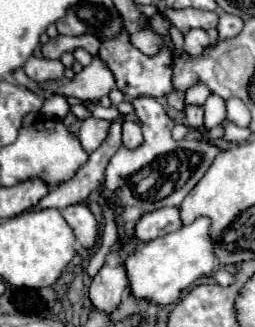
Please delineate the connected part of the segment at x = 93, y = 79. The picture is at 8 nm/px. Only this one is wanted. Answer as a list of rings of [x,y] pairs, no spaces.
[[[94,55],[92,63],[84,67],[80,73],[76,73],[74,79],[62,79],[56,83],[40,83],[42,89],[48,93],[60,93],[64,97],[76,97],[76,99],[86,99],[86,101],[100,101],[104,95],[108,95],[116,83],[114,83],[114,73],[110,67]]]

